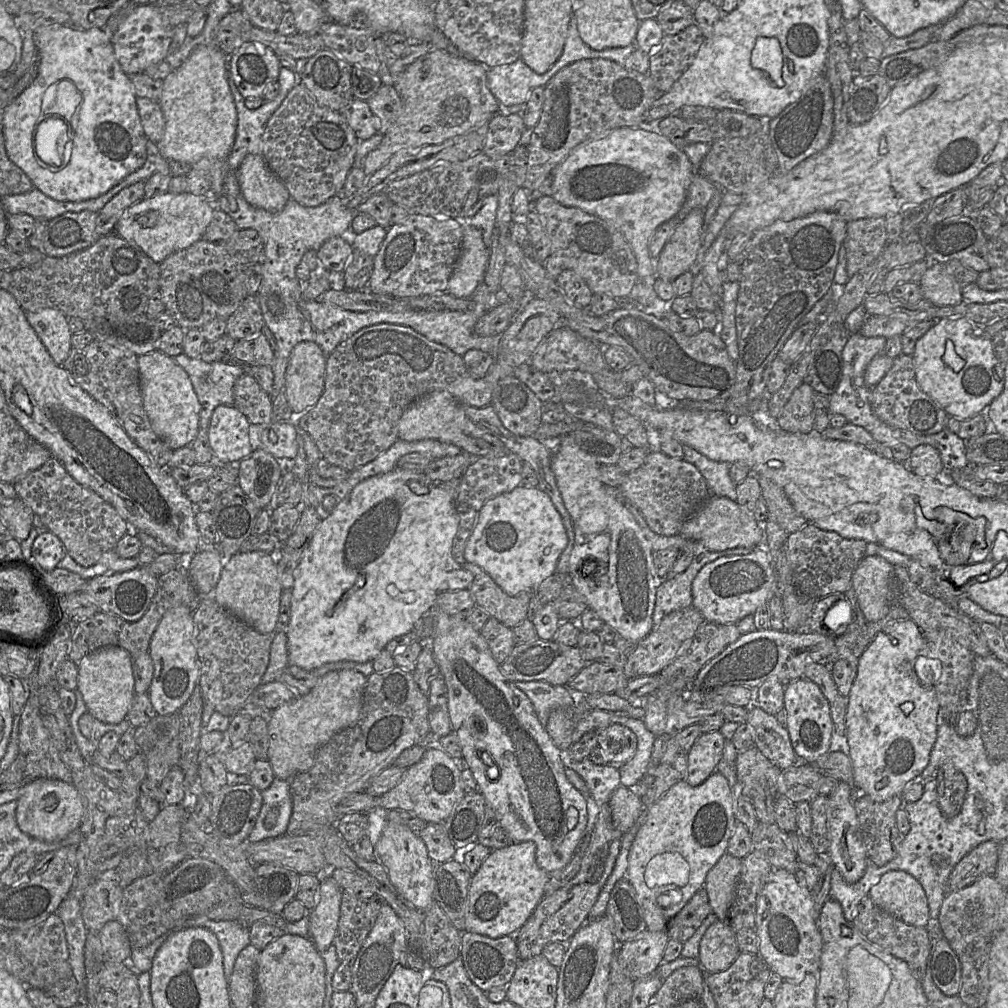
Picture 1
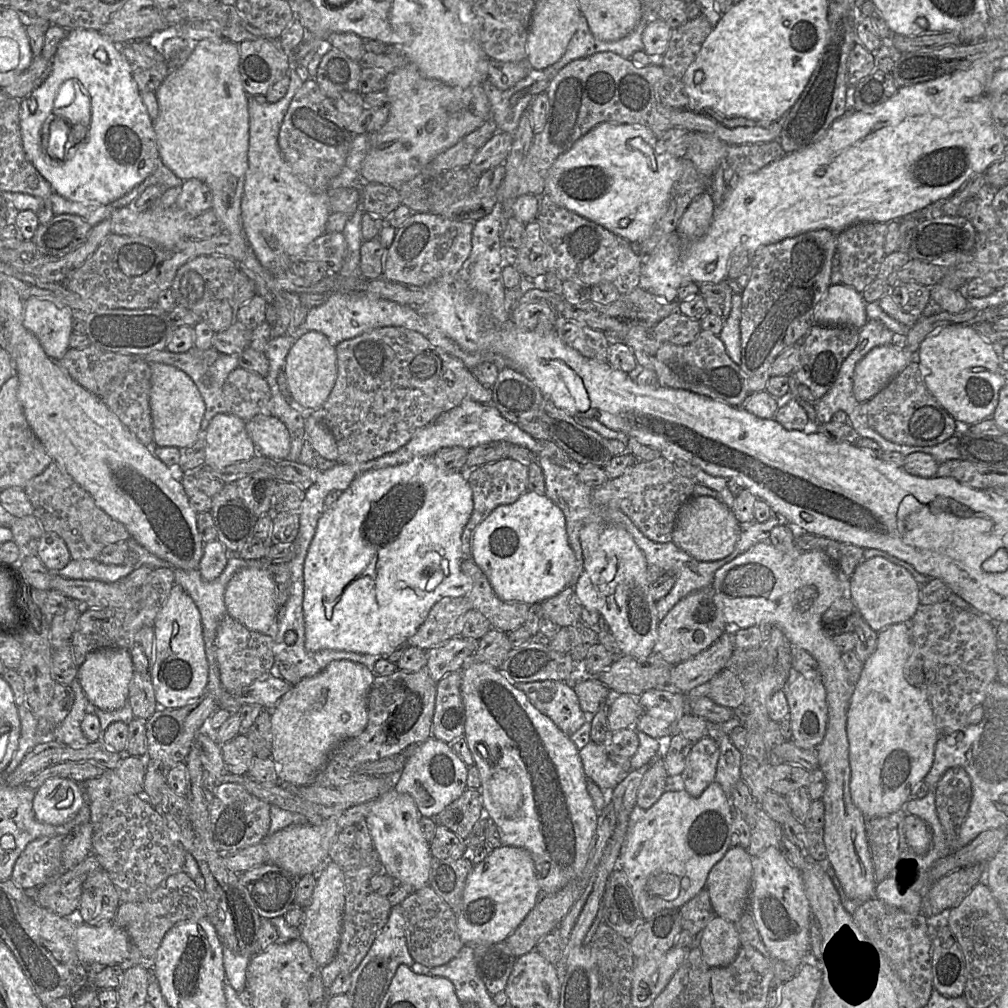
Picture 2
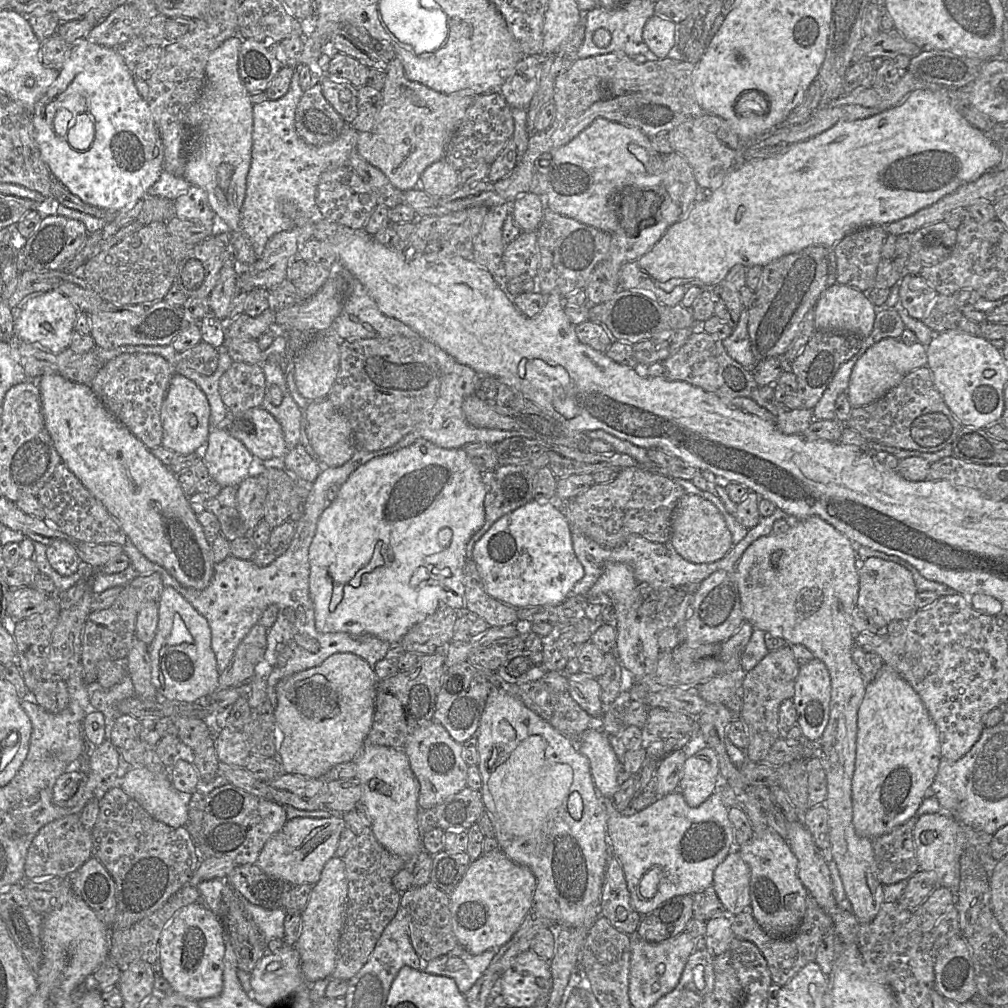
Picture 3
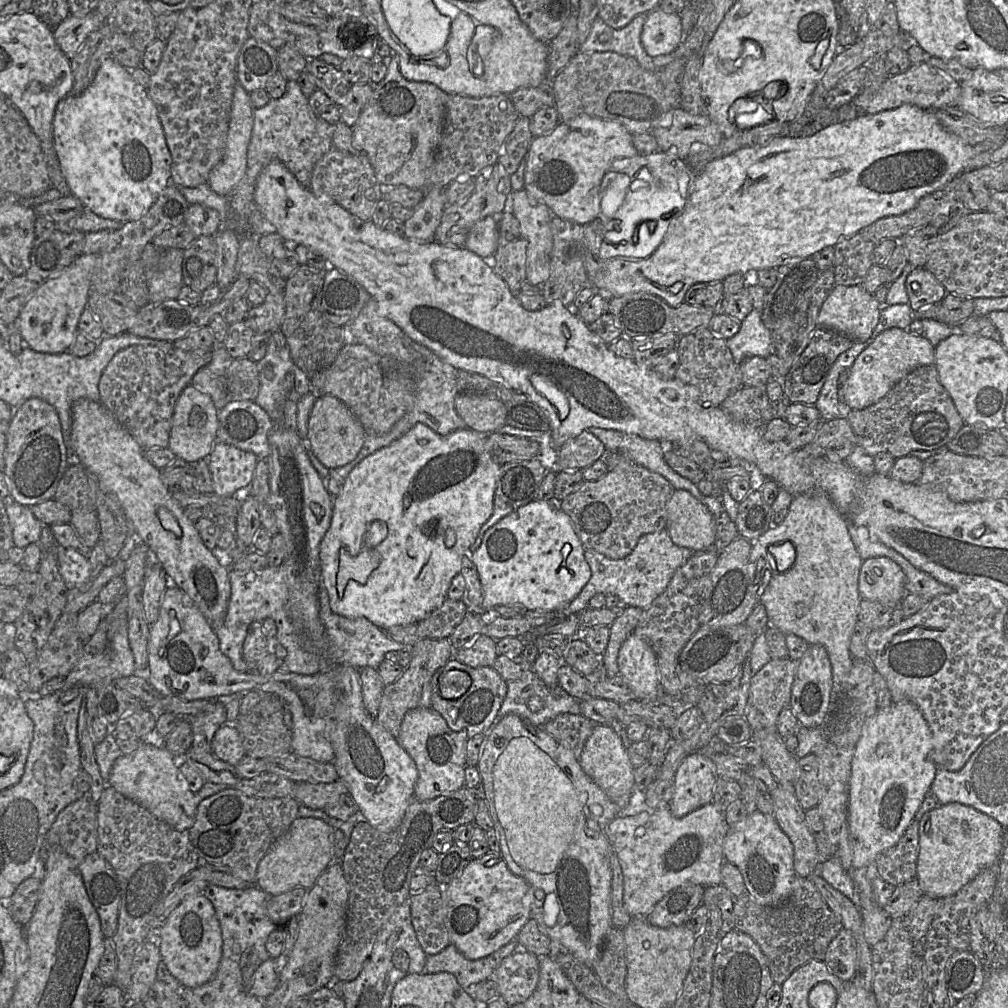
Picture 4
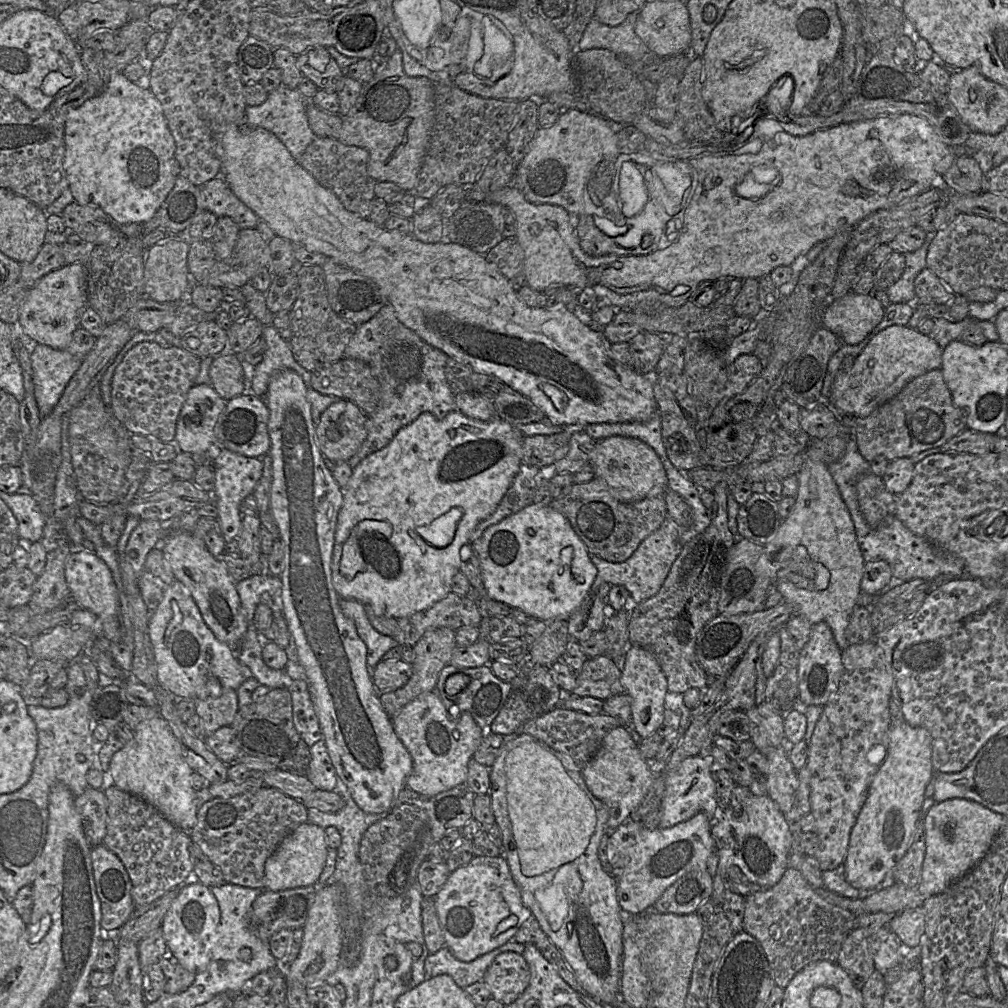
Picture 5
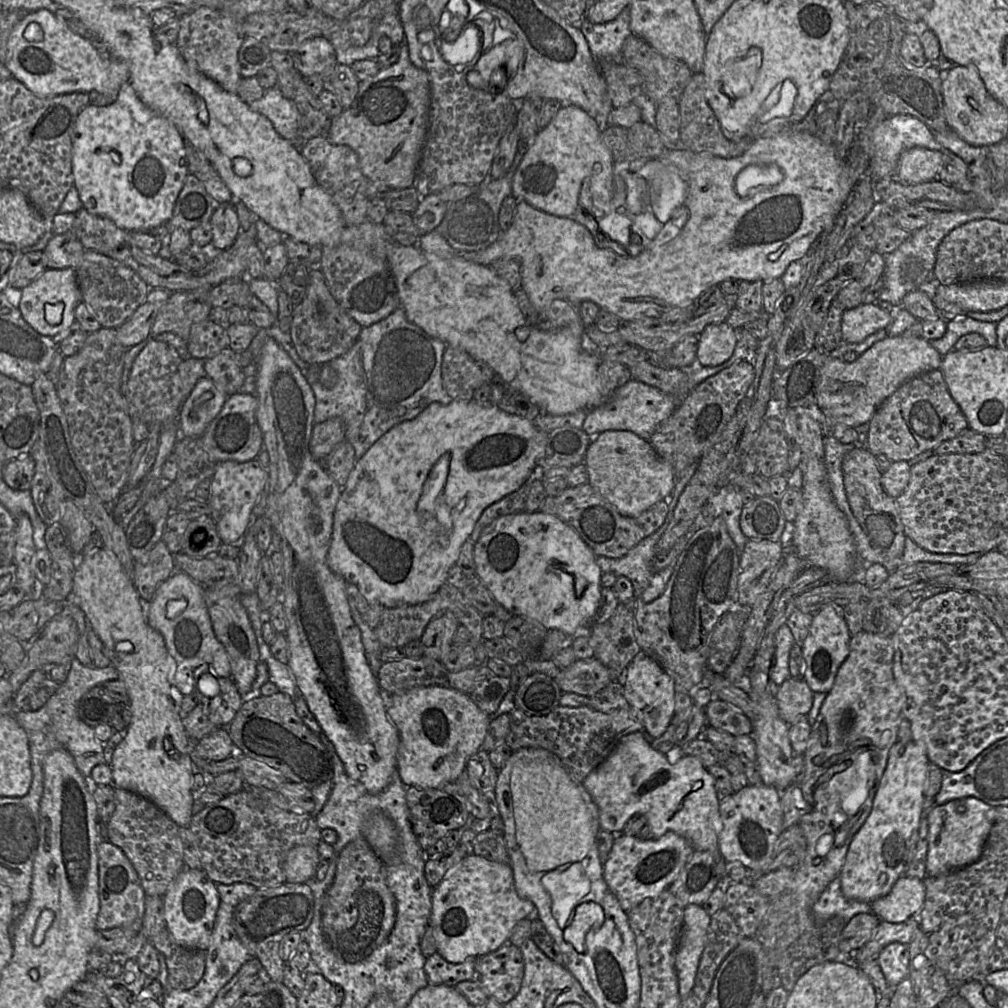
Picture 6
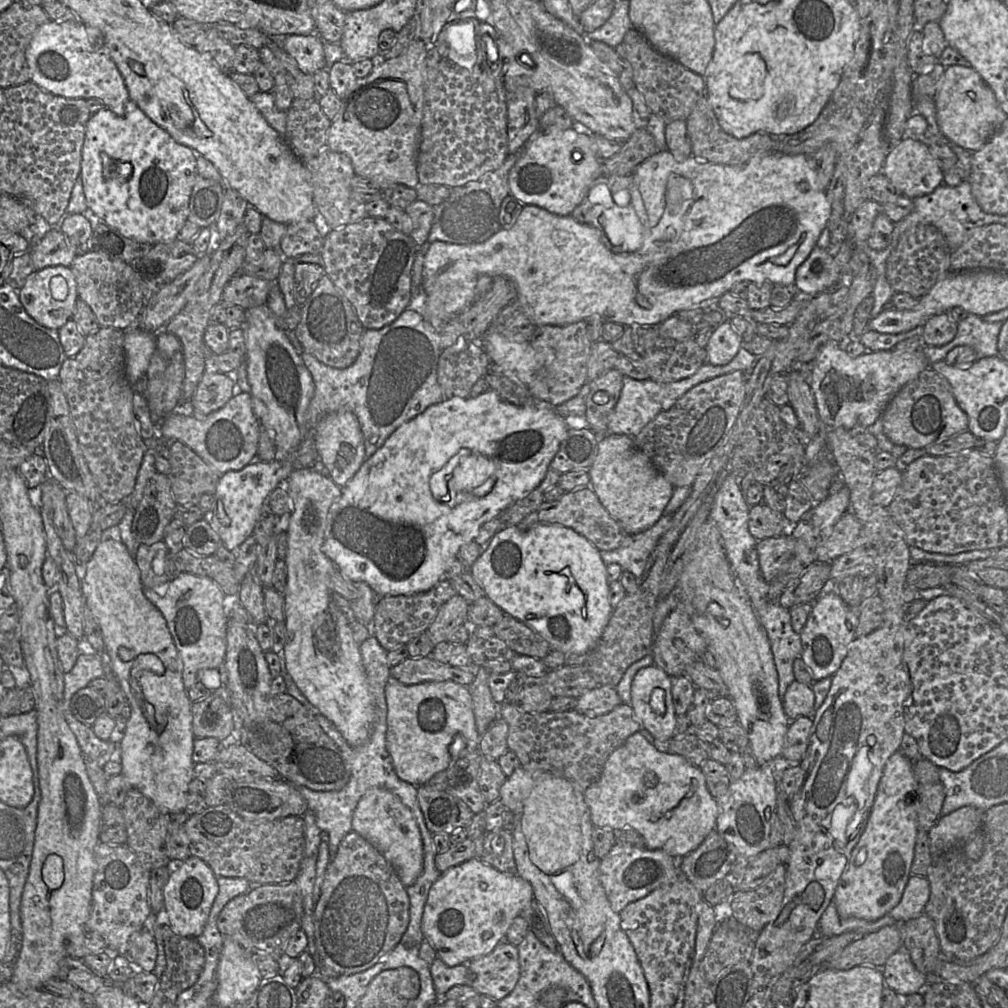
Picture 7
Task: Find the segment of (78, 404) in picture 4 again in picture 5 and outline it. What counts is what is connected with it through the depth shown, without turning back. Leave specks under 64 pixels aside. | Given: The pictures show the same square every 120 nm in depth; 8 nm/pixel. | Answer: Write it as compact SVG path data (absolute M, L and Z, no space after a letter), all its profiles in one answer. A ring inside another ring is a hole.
M178 532L163 538L164 557L171 565L175 579L190 591L203 620L215 637L233 649L238 649L247 632L248 624L237 593L236 582L225 565L206 548L192 532Z

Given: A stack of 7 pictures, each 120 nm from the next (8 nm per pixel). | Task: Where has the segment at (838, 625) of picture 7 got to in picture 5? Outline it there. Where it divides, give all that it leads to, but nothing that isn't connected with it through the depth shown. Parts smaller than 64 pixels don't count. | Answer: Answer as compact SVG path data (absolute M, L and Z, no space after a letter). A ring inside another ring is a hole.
M824 621L813 624L809 641L800 651L797 666L798 702L804 707L824 706L836 691L842 673L842 650L837 645L831 628Z

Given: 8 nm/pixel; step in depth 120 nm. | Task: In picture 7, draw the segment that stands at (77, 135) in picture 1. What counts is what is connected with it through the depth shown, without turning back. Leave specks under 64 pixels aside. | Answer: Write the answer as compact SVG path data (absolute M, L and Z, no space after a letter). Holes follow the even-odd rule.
M129 99L125 114L117 116L104 107L89 118L81 150L80 177L88 208L106 225L117 229L122 235L151 245L169 243L178 239L179 232L187 222L189 199L197 179L195 152L178 142L163 128L148 118L138 105ZM113 165L132 165L131 175L119 175Z

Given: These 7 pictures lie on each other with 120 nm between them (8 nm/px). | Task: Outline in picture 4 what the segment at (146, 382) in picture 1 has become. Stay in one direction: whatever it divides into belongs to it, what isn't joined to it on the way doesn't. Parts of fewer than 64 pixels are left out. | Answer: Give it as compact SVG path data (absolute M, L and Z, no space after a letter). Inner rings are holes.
M191 384L186 386L174 406L168 443L170 451L190 464L207 459L217 442L218 412L210 396Z

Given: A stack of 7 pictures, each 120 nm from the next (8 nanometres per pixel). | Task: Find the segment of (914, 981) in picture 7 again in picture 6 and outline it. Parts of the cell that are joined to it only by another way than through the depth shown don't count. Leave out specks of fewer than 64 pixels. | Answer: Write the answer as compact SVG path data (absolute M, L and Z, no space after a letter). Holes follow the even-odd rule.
M892 942L881 950L878 963L890 987L909 977L909 957L909 944Z

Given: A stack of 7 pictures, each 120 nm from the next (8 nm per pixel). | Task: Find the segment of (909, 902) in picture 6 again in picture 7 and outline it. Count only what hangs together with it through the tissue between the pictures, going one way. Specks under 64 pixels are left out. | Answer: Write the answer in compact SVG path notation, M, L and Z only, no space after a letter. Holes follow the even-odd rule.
M911 875L899 903L889 912L897 922L906 922L924 913L930 898L930 883L926 876Z

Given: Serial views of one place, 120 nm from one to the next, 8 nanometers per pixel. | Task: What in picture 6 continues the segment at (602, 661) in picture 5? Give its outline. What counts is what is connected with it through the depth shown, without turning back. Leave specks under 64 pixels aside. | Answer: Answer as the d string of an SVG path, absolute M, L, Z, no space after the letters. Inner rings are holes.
M580 659L554 679L563 693L592 697L612 681L610 670L598 659Z

